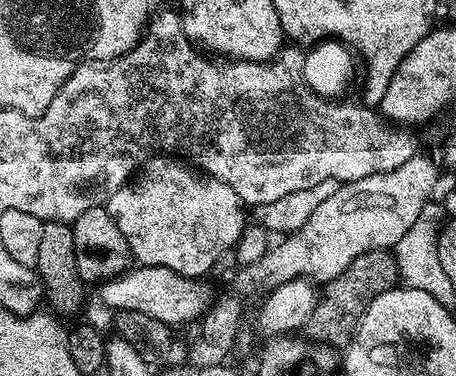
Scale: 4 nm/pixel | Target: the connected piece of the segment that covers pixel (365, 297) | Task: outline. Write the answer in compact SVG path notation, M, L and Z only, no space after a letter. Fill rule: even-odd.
M370 250L370 254L358 254L358 258L354 258L354 262L350 262L342 274L338 274L338 278L323 285L316 303L312 305L312 311L308 313L308 321L302 329L303 335L333 350L347 349L370 302L374 302L378 294L386 294L397 287L399 280L400 272L396 269L396 260L391 251Z

